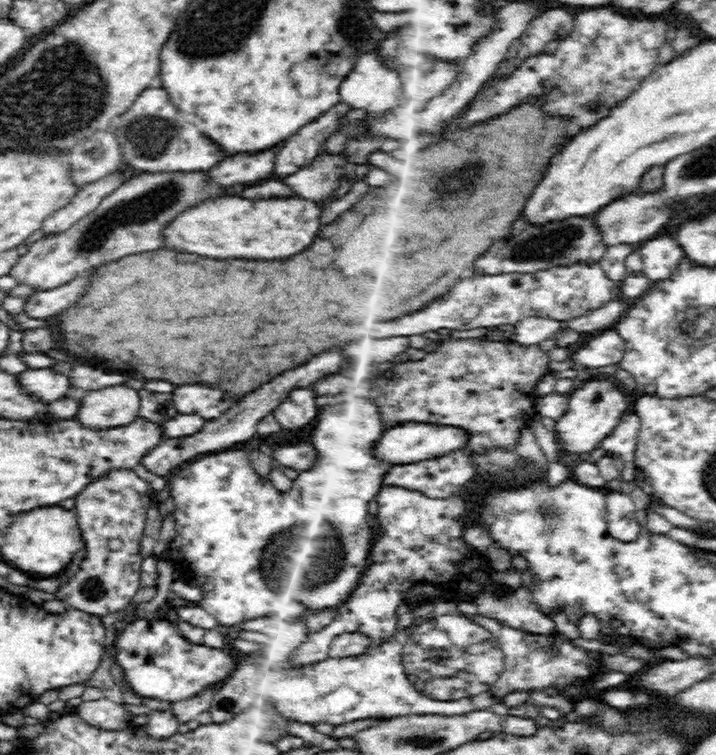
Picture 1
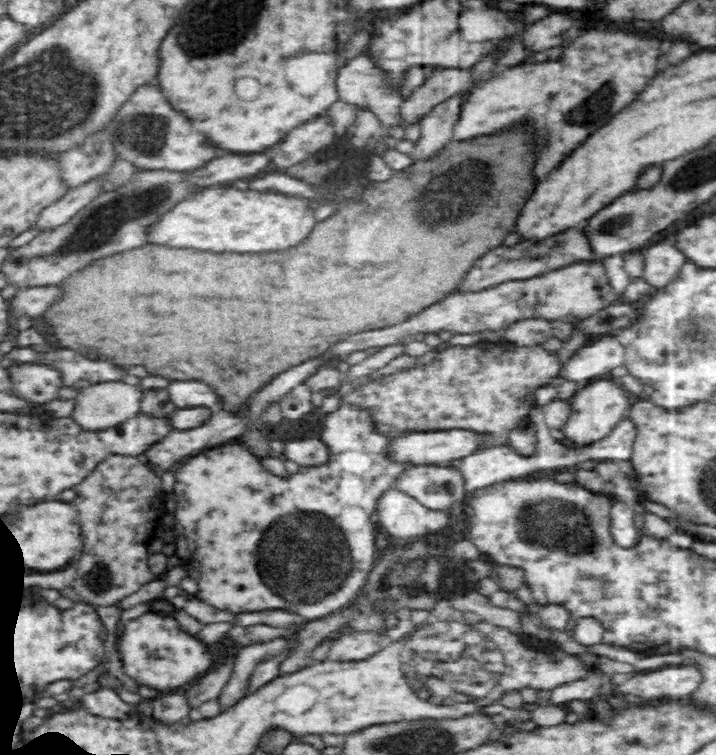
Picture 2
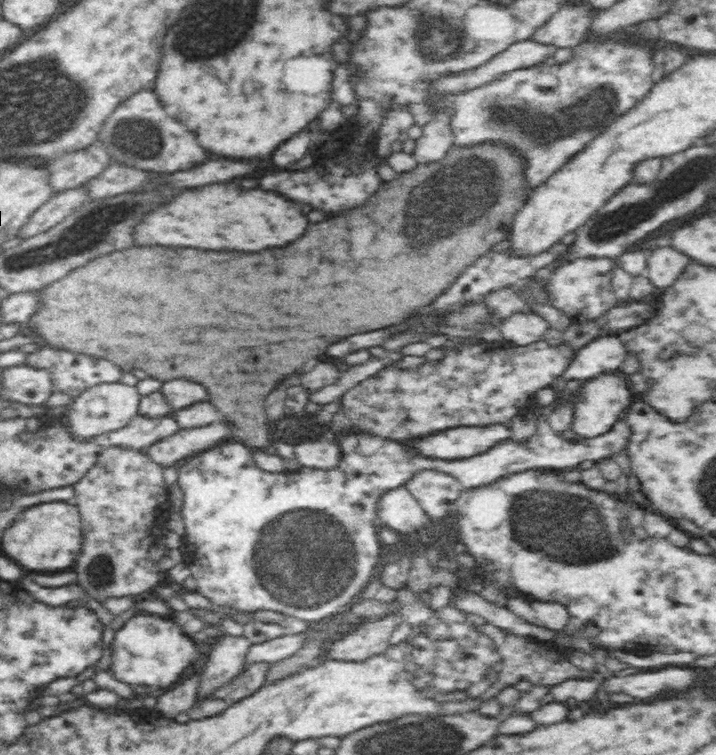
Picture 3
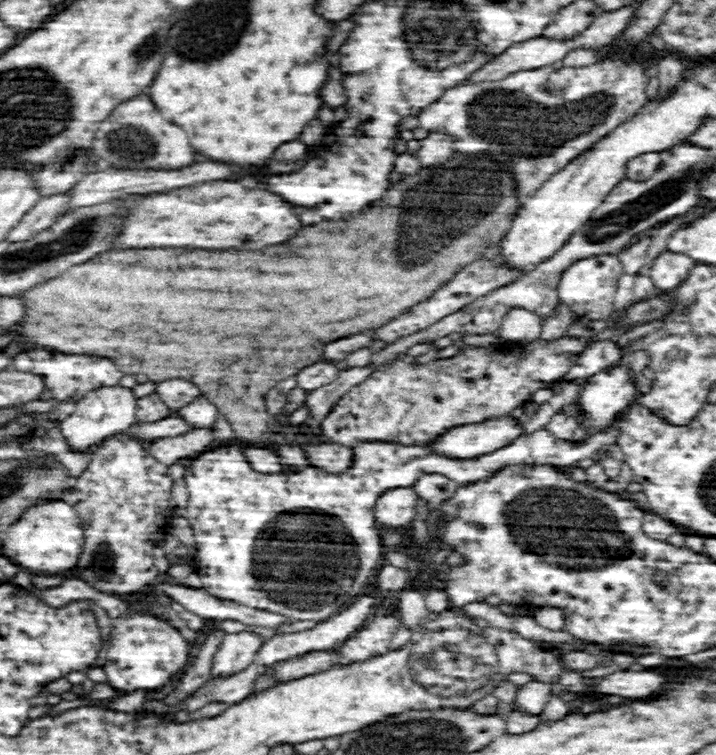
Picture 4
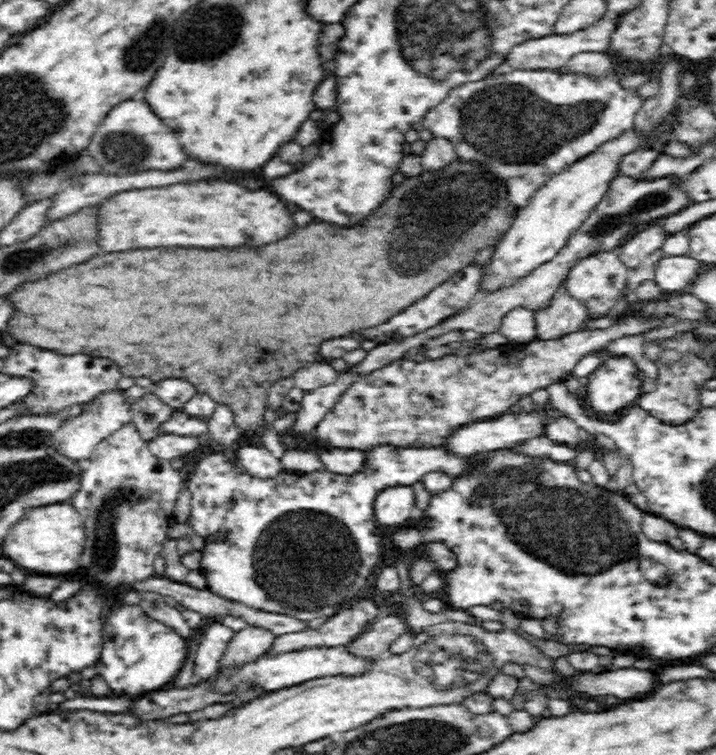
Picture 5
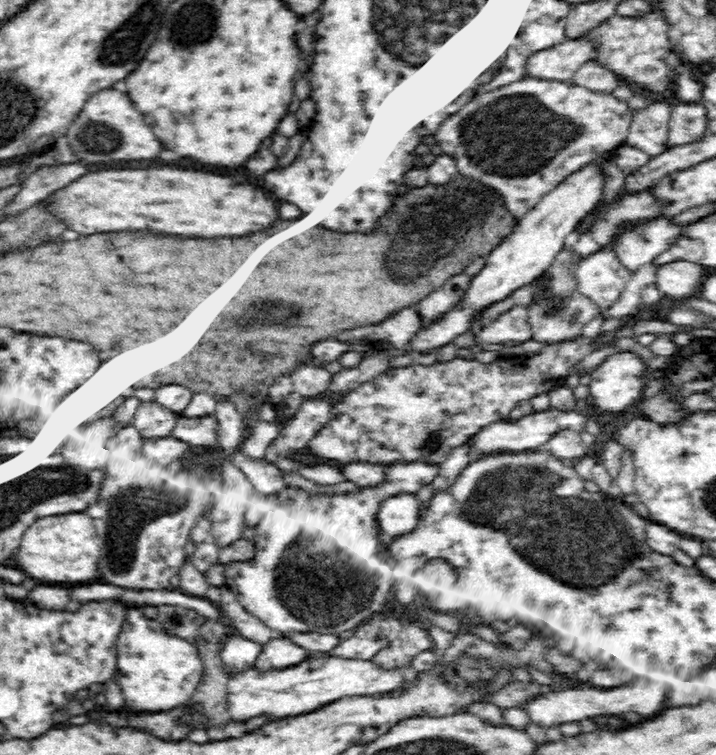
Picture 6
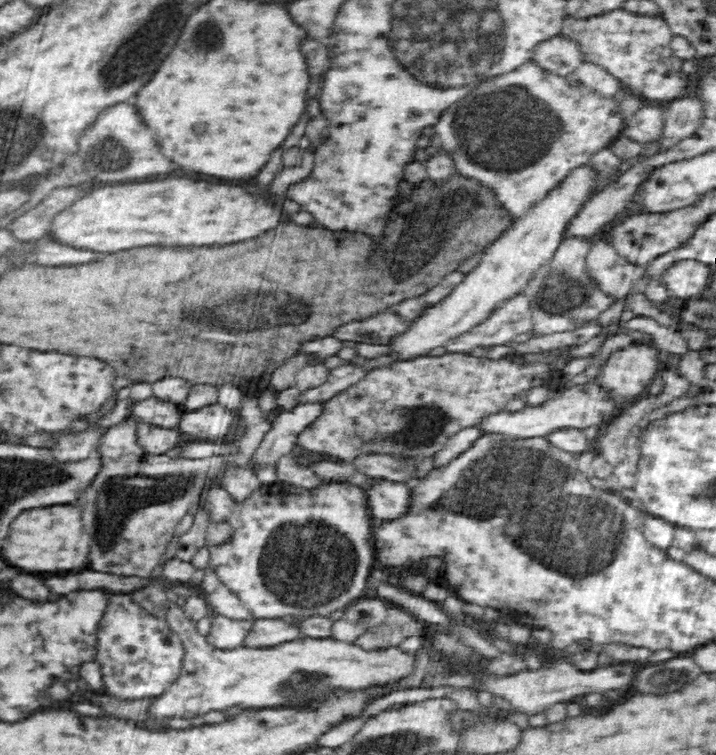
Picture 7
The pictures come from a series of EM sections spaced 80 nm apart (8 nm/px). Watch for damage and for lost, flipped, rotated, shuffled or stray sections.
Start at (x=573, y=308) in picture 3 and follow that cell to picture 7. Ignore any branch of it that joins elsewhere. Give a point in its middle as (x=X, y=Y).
(x=618, y=277)

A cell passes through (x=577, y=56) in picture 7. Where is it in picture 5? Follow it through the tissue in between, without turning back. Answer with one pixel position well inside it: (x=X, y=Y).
(x=555, y=51)

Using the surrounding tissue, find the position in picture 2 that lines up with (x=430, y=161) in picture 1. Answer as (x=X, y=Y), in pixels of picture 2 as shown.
(x=430, y=167)

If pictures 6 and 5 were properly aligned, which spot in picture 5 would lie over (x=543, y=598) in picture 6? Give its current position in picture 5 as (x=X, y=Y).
(x=539, y=586)

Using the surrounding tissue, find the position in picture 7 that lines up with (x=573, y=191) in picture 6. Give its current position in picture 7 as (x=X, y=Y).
(x=573, y=186)

